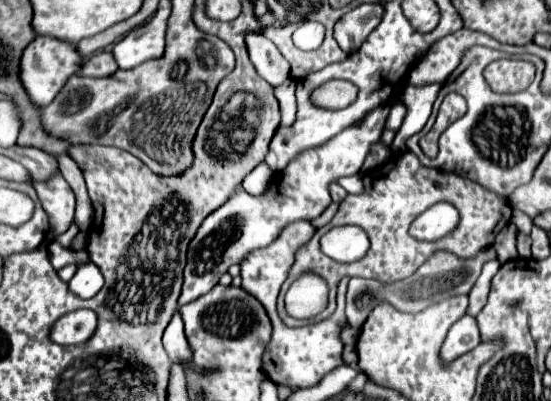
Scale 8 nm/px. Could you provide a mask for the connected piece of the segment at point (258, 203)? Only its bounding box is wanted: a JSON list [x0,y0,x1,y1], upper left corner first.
[179,105,389,305]

